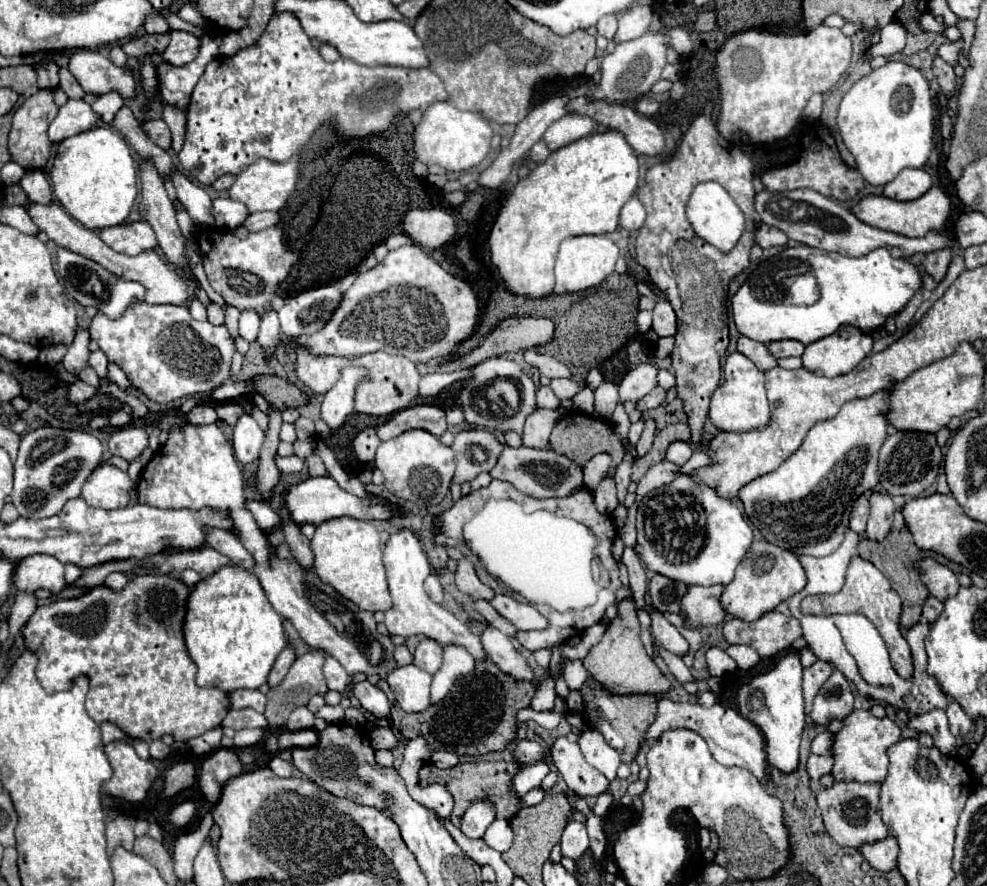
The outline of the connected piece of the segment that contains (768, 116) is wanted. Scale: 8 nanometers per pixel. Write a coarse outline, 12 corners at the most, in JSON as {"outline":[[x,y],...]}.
{"outline":[[751,29],[717,55],[719,133],[775,143],[849,67],[851,37]]}

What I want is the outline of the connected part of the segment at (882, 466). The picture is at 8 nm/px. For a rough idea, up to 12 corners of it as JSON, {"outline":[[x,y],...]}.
{"outline":[[897,431],[879,453],[889,495],[919,497],[939,475],[933,433]]}

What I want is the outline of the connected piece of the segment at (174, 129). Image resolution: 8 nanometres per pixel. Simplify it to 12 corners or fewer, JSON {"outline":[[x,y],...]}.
{"outline":[[177,107],[163,109],[163,121],[171,129],[171,149],[181,151],[187,119]]}

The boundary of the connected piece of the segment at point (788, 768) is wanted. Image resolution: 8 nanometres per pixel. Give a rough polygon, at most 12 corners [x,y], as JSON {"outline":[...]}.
{"outline":[[797,653],[739,689],[767,761],[799,765],[805,727]]}

